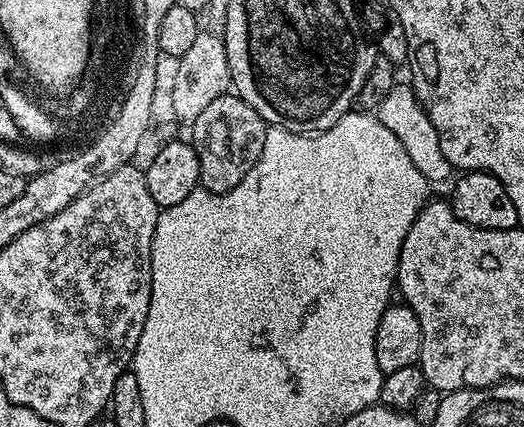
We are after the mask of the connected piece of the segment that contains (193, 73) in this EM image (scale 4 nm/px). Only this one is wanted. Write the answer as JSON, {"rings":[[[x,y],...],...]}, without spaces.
{"rings":[[[200,31],[191,49],[177,58],[175,71],[160,71],[151,104],[151,119],[155,126],[182,125],[184,129],[193,125],[196,116],[204,111],[220,94],[229,90],[230,68],[228,67],[225,40],[212,33]]]}

